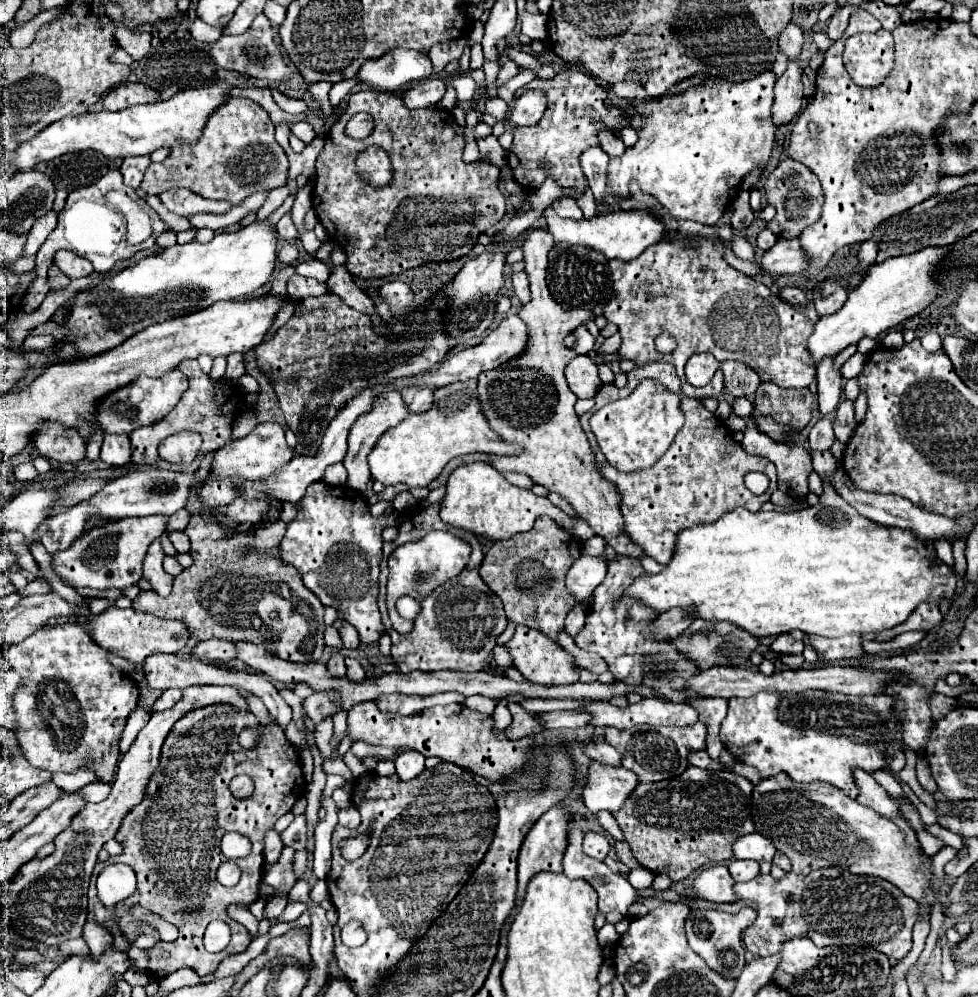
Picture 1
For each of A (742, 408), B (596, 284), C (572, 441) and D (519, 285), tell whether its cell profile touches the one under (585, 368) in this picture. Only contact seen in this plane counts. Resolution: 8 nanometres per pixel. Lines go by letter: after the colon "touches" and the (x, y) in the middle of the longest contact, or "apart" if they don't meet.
A: apart
B: apart
C: touches (566, 380)
D: apart

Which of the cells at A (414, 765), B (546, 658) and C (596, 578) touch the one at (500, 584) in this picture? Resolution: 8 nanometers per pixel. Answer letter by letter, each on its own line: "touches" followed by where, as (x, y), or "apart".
A: apart
B: touches (538, 631)
C: touches (565, 581)

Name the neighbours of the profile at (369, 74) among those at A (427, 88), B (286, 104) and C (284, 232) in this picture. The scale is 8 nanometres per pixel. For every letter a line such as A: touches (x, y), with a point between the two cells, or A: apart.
A: touches (418, 82)
B: apart
C: apart

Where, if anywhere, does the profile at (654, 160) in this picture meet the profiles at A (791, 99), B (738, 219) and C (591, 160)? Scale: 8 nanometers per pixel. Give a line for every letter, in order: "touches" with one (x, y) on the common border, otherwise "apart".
A: touches (772, 104)
B: touches (735, 199)
C: touches (605, 176)

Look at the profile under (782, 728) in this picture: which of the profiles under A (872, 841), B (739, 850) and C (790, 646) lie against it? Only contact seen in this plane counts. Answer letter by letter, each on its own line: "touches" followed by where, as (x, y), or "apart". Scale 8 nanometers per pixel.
A: touches (809, 781)
B: apart
C: apart

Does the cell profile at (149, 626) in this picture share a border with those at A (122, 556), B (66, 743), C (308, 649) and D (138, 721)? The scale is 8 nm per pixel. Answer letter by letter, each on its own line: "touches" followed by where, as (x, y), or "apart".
A: apart
B: touches (89, 638)
C: touches (163, 618)
D: apart

